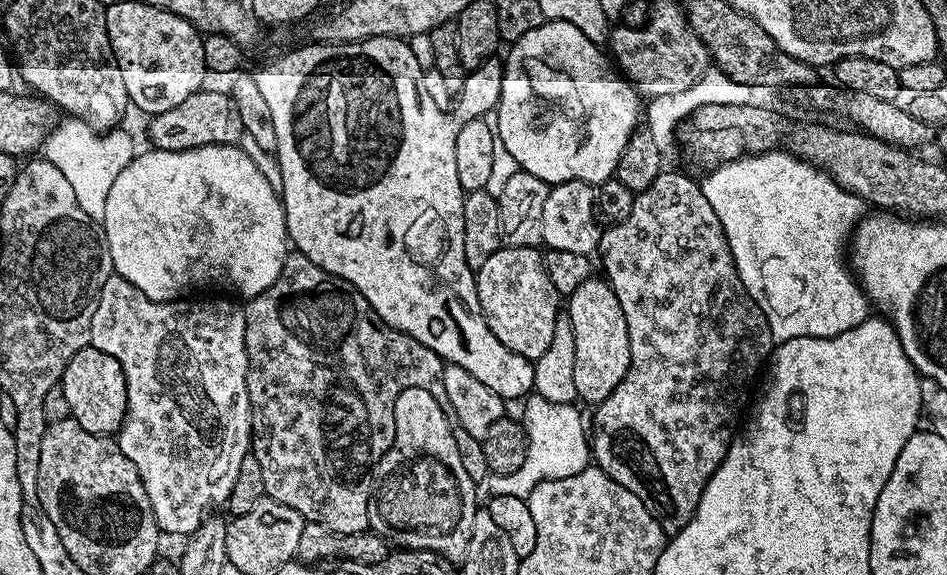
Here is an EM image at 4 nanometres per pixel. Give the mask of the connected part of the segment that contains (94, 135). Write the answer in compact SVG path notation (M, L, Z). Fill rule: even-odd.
M83 122L73 123L72 136L64 136L60 140L60 148L49 147L46 159L54 162L62 174L66 174L66 182L74 186L74 194L78 194L78 202L86 214L94 221L103 221L106 214L106 194L110 194L110 186L114 186L114 178L126 170L126 166L138 155L138 147L128 132L121 130L97 130L89 128Z

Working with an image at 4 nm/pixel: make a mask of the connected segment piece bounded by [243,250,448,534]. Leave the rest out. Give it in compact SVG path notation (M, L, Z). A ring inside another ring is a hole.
M295 250L289 251L284 263L285 275L274 282L274 286L267 288L262 294L251 297L243 305L246 318L246 354L248 355L248 397L252 407L252 443L251 455L258 458L262 465L264 479L264 495L269 500L277 500L304 516L310 524L320 524L338 534L358 534L369 531L368 502L370 489L373 487L373 477L364 476L375 469L383 461L394 442L394 402L398 394L407 388L423 386L434 394L438 403L447 405L446 386L444 385L445 361L441 360L434 350L430 350L422 342L410 338L410 334L402 334L391 328L382 318L378 318L376 311L366 302L366 298L350 282L322 270L310 258Z

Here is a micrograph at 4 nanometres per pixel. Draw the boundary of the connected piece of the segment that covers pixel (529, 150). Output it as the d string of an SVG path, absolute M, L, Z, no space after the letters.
M550 20L538 25L534 30L530 30L530 34L522 34L522 38L518 38L511 45L512 48L508 52L508 58L503 61L504 77L502 78L502 92L500 102L494 111L494 131L502 141L506 150L510 152L517 160L519 167L525 172L528 171L533 176L533 181L543 182L548 186L565 184L571 180L580 180L584 184L599 186L606 183L616 175L616 167L622 158L622 154L626 150L626 146L632 141L633 132L637 131L640 120L640 103L642 97L623 75L614 67L613 61L607 55L604 56L601 45L590 42L590 38L586 38L586 34L582 34L582 30L578 30L578 26L570 26L570 22L562 22L561 20Z

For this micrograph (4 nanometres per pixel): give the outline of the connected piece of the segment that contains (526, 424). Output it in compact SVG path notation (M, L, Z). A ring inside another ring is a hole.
M532 394L523 401L523 428L527 432L528 449L525 462L509 476L489 475L486 487L492 496L522 496L527 498L543 480L570 478L590 464L590 436L586 431L586 420L580 417L575 403L559 404L547 401L546 398Z

